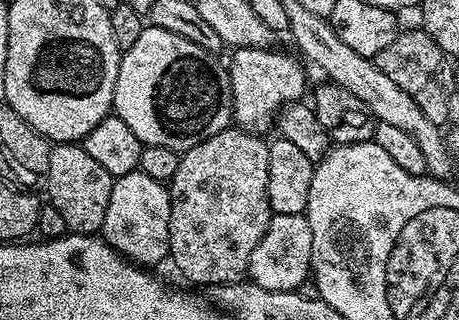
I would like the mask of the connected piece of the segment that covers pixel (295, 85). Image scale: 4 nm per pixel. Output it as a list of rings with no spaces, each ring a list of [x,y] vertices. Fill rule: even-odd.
[[[246,47],[245,49],[235,50],[231,54],[232,62],[227,62],[228,82],[230,83],[230,91],[232,92],[232,119],[239,128],[245,129],[248,133],[257,135],[267,134],[267,129],[273,128],[276,114],[284,108],[301,100],[300,97],[304,93],[304,69],[295,56],[291,57],[288,53],[279,53],[276,47]]]

